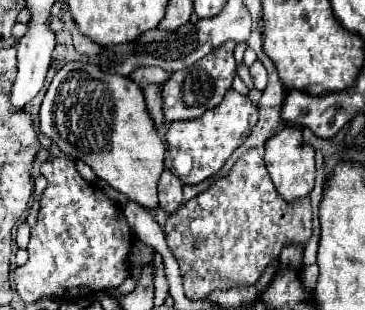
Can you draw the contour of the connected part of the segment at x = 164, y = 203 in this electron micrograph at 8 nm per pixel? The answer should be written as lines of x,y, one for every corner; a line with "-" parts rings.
165,170
161,180
159,180
159,208
165,210
167,216
175,214
177,208
181,206
181,180

